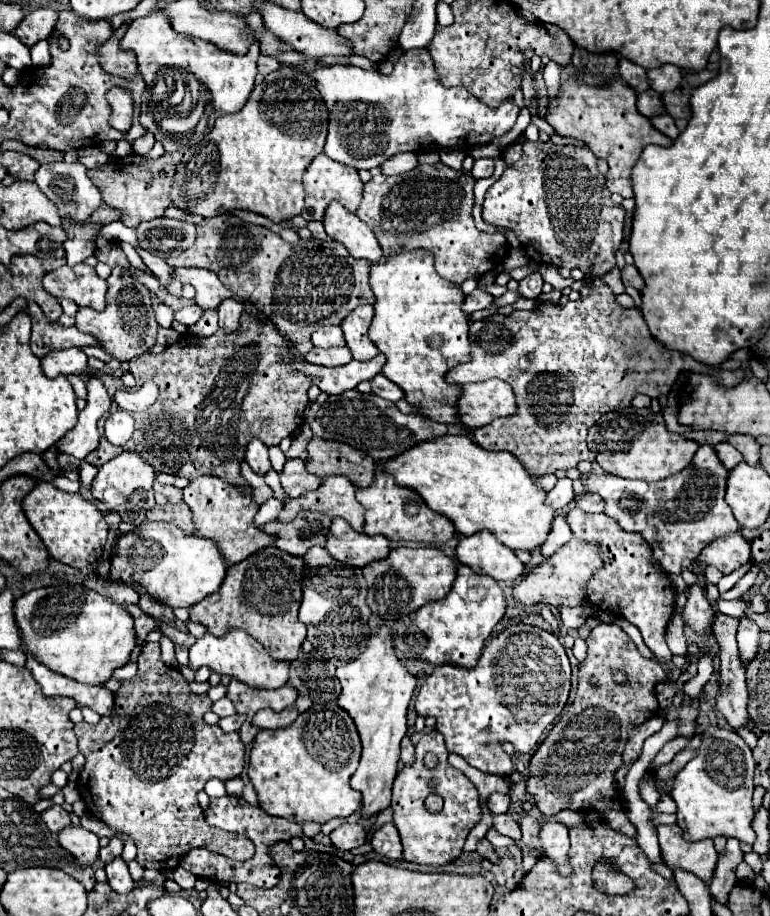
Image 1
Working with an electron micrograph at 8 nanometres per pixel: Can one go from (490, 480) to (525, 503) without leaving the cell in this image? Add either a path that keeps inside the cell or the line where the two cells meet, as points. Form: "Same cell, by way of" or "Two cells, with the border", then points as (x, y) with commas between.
Same cell, by way of (508, 494)

